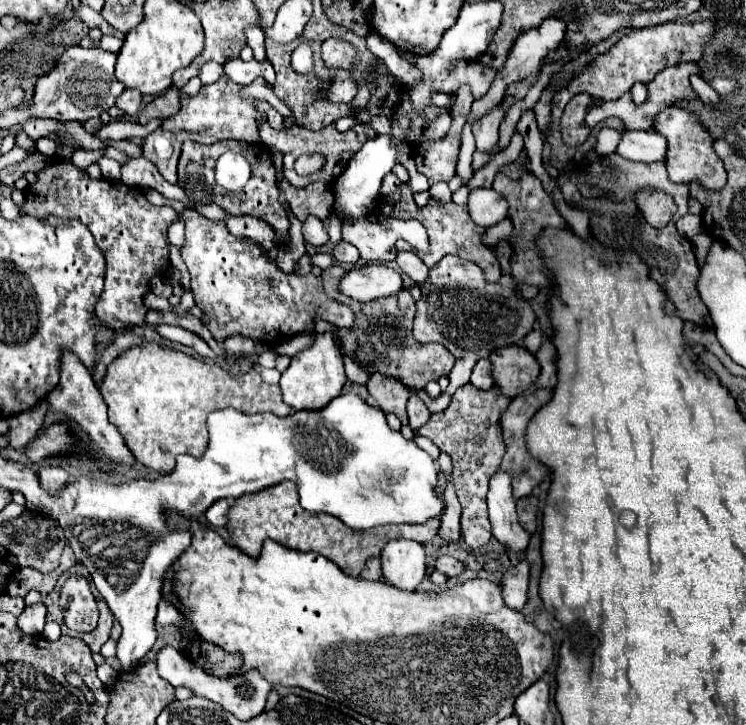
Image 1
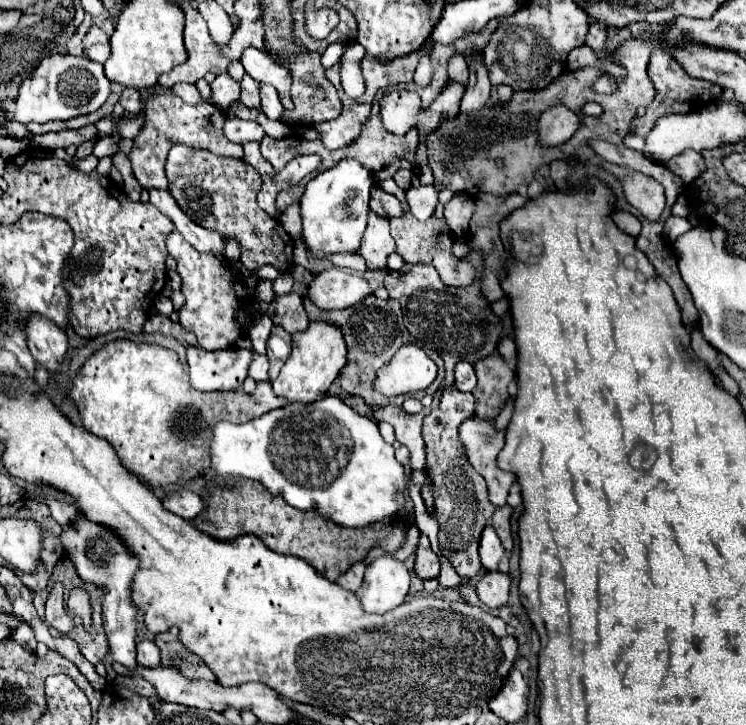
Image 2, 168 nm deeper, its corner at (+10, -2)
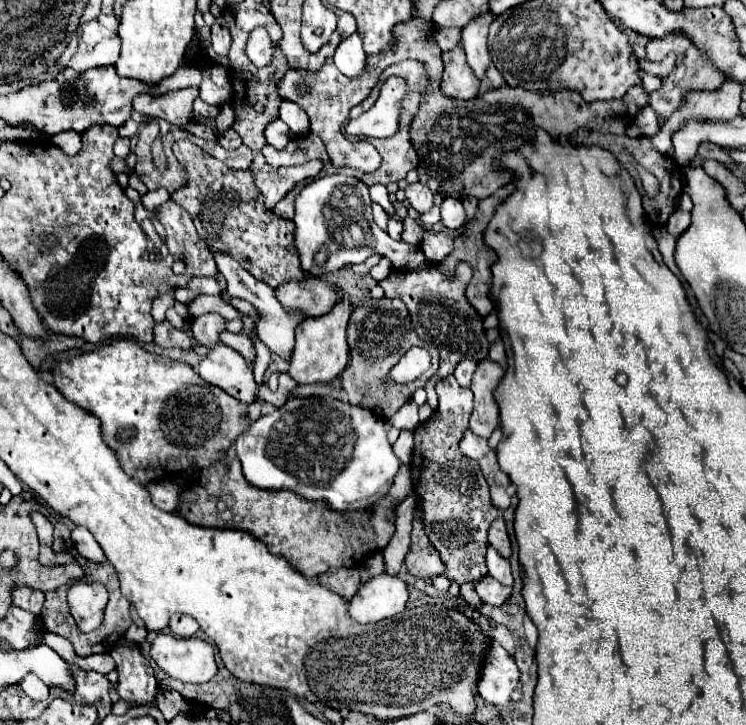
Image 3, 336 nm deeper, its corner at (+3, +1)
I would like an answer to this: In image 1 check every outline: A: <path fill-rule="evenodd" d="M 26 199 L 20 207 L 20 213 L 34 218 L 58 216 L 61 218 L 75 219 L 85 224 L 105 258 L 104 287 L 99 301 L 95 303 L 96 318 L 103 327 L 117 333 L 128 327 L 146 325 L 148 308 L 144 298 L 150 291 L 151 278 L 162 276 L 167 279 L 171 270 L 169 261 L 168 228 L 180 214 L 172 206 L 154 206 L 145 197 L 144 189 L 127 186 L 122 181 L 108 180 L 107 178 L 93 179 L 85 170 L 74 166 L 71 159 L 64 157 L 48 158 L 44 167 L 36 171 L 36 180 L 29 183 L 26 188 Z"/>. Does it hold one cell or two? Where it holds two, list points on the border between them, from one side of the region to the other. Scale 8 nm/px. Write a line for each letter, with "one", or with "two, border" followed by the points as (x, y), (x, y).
A: one

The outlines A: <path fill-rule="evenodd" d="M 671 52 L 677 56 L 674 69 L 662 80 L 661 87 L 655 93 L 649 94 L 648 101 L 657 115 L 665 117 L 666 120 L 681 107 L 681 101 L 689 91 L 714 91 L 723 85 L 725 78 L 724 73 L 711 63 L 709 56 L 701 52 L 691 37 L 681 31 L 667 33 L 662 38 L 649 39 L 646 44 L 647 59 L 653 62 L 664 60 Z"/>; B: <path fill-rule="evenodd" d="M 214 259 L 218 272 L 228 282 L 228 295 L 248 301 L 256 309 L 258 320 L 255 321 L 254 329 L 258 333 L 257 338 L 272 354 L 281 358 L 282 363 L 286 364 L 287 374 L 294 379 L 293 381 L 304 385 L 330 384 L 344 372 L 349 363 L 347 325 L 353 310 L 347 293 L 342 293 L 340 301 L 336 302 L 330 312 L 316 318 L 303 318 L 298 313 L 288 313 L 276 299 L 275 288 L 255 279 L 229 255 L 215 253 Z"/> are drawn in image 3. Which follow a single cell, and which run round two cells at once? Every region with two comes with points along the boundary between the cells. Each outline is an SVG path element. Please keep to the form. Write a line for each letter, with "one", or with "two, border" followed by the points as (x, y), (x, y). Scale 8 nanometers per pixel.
A: one
B: two, border (303, 318), (295, 327), (293, 349), (289, 361), (285, 363)

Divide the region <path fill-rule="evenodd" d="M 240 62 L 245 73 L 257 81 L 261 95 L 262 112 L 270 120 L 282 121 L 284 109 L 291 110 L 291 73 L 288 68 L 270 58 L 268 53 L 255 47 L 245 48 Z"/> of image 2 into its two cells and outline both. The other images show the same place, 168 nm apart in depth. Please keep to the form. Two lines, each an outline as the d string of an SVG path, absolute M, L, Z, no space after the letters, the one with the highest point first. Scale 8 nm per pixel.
M255 47L245 48L240 62L245 68L245 73L253 80L266 82L277 89L284 109L291 110L294 107L290 97L292 77L288 68L271 59L268 53Z
M257 81L257 86L261 93L260 110L262 110L262 112L267 115L267 118L270 118L270 120L282 121L284 107L281 105L277 89L271 84L267 84L262 81Z

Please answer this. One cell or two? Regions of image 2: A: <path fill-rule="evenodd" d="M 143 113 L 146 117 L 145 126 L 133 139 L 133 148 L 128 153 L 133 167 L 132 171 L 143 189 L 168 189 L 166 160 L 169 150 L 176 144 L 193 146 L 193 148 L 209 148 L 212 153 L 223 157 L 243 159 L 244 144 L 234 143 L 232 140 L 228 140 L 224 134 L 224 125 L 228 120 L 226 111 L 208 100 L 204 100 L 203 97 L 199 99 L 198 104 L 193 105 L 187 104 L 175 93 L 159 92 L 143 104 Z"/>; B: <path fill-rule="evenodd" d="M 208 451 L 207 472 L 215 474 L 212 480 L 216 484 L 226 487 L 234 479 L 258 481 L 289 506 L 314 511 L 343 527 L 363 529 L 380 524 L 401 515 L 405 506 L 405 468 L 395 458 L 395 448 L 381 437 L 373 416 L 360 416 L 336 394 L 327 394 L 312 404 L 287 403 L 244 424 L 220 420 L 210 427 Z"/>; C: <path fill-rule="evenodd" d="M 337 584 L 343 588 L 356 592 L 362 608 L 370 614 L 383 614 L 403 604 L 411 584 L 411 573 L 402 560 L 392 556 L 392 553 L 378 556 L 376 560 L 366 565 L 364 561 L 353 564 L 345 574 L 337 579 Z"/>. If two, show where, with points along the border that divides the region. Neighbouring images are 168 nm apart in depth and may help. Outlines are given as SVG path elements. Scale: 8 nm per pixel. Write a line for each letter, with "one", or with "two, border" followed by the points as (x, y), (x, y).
A: one
B: one
C: two, border (366, 565), (361, 585), (356, 590), (357, 592)

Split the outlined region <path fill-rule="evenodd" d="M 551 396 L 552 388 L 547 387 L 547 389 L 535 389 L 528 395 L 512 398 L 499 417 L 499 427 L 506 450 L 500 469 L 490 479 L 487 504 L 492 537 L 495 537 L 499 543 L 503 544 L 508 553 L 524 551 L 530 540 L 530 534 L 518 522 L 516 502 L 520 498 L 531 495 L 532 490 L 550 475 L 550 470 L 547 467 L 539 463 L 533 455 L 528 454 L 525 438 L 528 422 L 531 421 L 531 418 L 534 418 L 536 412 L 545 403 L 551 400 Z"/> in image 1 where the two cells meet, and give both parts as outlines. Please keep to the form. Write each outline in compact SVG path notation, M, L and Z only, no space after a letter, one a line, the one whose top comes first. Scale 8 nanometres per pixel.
M547 387L547 389L535 389L528 395L512 398L510 399L507 408L503 410L503 413L501 413L499 417L499 427L506 448L500 464L500 469L502 472L508 472L510 476L512 476L512 496L516 501L531 495L532 490L542 483L544 478L547 478L550 475L550 470L548 470L547 467L539 463L533 455L528 454L525 438L528 422L531 421L531 418L534 418L536 412L540 410L545 403L551 400L551 396L552 388Z
M499 469L490 479L487 494L488 518L492 537L503 544L508 553L524 551L530 534L520 526L516 512L516 499L512 496L512 476Z

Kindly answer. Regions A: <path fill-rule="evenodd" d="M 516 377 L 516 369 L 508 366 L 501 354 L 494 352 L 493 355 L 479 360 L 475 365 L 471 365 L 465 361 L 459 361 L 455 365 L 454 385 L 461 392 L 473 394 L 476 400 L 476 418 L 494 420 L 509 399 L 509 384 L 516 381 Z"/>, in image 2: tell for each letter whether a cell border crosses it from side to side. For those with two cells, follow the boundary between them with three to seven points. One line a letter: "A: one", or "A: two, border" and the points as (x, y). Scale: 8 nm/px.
A: two, border (474, 365), (476, 384), (472, 392)

